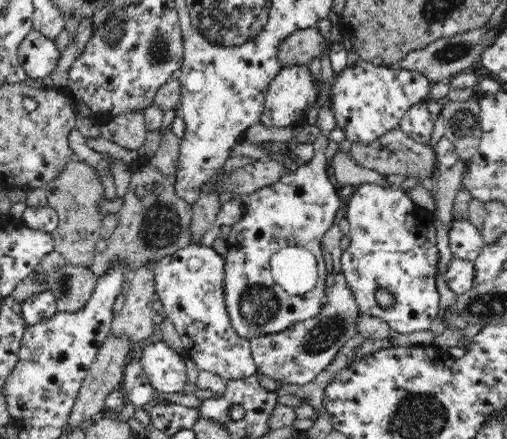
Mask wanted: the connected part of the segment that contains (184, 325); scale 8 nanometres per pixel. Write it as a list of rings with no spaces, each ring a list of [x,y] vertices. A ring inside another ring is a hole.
[[[191,244],[154,263],[155,299],[177,329],[185,345],[185,355],[200,370],[229,382],[254,376],[258,369],[252,358],[250,340],[238,336],[231,326],[225,308],[224,276],[225,257],[210,246]]]

